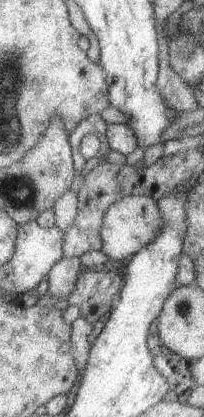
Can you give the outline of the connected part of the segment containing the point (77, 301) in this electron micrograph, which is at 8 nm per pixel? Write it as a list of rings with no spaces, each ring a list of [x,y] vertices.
[[[84,268],[79,279],[75,291],[68,297],[69,304],[78,306],[81,309],[81,316],[92,323],[102,320],[110,311],[118,306],[120,302],[121,292],[124,288],[126,277],[125,273],[112,272],[110,269],[91,269]]]

